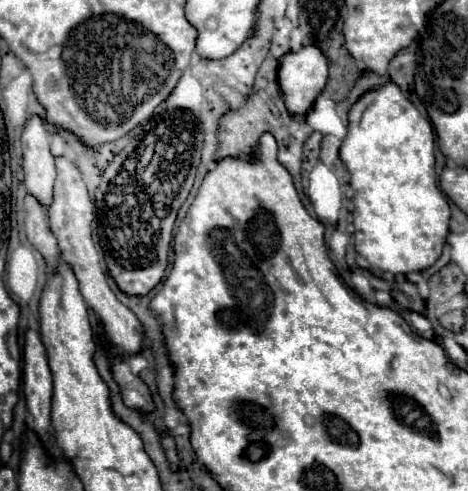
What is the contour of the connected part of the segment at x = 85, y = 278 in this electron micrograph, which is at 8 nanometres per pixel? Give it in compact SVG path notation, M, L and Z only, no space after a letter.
M57 157L55 163L57 163L57 179L55 179L55 195L53 195L55 201L49 209L49 219L51 219L51 233L55 235L61 249L61 257L71 265L79 281L81 295L85 297L87 305L101 317L105 325L105 333L109 335L113 345L119 347L125 355L141 353L145 347L145 329L141 321L135 317L135 313L129 307L125 307L121 301L117 301L113 289L107 283L107 273L99 263L95 245L91 241L91 223L95 217L95 207L89 199L81 173L71 161L67 161L67 157Z

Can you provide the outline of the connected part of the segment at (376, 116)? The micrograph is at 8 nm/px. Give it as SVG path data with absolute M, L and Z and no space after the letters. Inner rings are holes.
M387 83L383 89L365 93L349 111L349 133L339 149L339 157L351 175L353 195L353 225L355 225L355 249L367 259L371 267L389 273L411 273L431 267L449 235L449 203L437 187L435 175L435 135L431 123L407 101L395 83Z

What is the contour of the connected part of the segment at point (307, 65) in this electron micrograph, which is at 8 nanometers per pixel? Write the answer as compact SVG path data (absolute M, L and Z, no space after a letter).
M309 45L303 47L299 53L287 53L285 57L279 59L279 87L283 91L285 105L291 115L307 115L317 97L323 93L325 83L327 83L327 59L317 47Z

